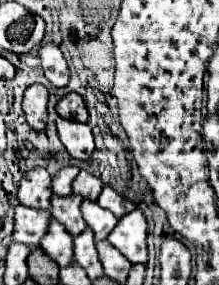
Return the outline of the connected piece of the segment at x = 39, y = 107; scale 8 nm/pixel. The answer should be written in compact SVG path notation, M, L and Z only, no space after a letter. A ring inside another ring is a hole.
M34 84L24 92L24 112L26 112L26 120L34 130L42 130L46 128L48 122L48 90L42 84Z

